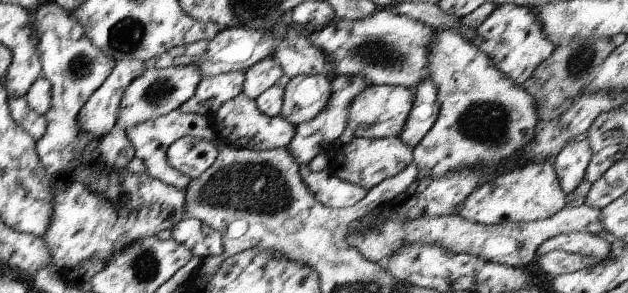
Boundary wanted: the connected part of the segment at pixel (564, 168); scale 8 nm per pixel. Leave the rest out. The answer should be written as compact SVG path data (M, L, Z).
M584 135L569 142L554 157L554 167L566 195L572 193L585 179L585 171L592 155L589 140Z

